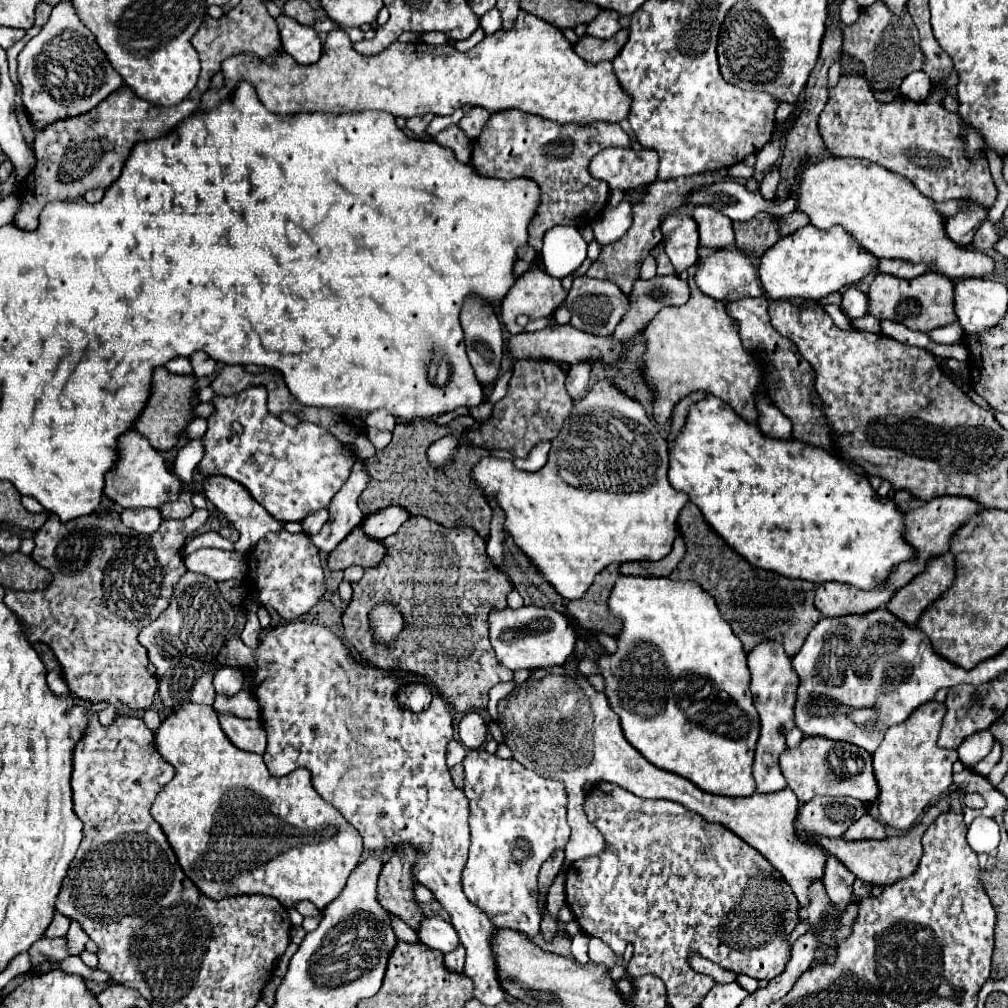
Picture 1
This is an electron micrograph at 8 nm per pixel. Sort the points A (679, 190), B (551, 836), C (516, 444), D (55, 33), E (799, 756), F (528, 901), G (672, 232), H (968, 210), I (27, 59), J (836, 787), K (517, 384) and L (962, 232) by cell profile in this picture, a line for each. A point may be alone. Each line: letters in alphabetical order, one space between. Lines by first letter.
A
B F
C K
D I
E J
G
H L

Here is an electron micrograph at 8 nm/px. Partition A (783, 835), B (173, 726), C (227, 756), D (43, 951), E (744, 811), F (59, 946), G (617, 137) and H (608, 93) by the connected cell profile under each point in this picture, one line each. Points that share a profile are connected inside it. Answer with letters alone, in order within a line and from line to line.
A E
B C
D F
G
H

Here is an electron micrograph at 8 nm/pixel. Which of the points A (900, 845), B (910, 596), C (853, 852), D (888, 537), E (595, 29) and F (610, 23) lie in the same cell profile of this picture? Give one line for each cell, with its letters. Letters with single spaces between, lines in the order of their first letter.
A C
B
D
E F

